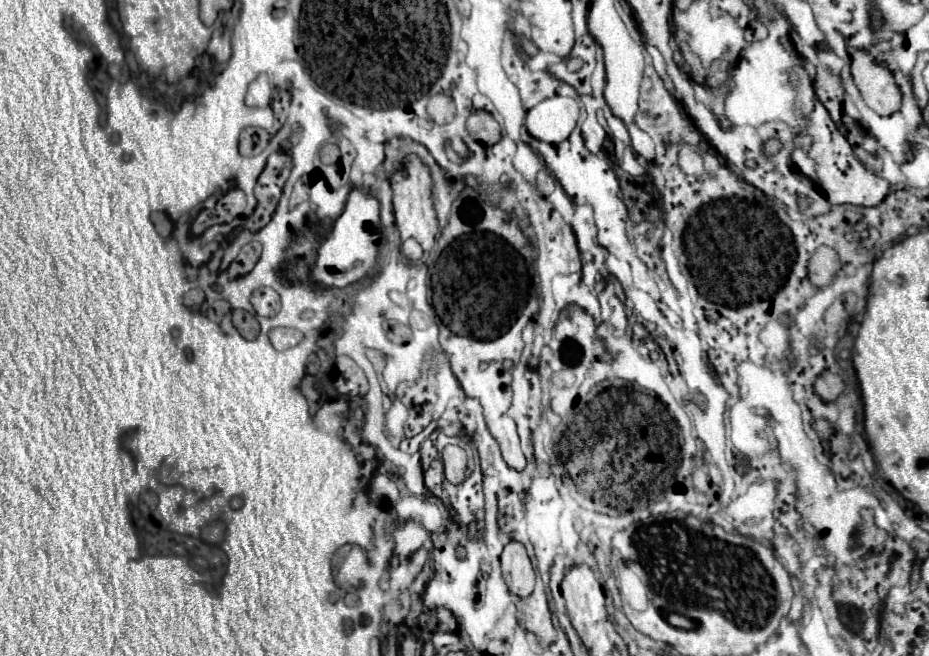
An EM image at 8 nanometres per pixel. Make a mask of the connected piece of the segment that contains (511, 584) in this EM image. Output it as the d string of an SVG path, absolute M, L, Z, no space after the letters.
M514 539L508 541L500 555L500 563L510 593L520 597L530 595L534 589L534 569L526 553L526 547Z

